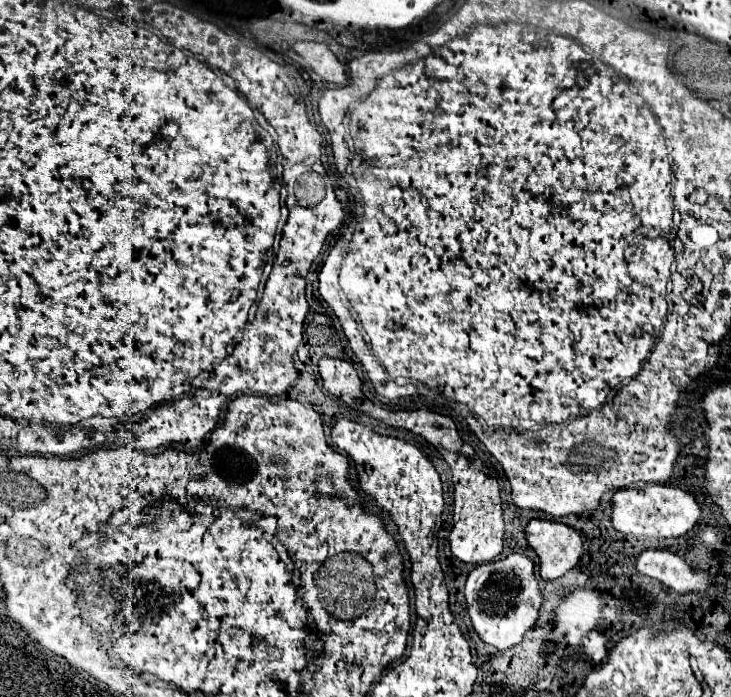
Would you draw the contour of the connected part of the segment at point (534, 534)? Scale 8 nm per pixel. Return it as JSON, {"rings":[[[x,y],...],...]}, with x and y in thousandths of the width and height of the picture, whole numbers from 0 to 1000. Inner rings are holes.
{"rings":[[[725,746],[720,775],[739,801],[739,826],[761,832],[782,818],[796,798],[796,769],[758,746]]]}

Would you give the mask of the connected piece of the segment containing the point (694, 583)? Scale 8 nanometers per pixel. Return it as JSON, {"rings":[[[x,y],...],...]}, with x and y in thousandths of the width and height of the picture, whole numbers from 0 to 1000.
{"rings":[[[884,789],[870,801],[867,812],[878,826],[897,829],[930,852],[936,849],[963,852],[966,846],[974,844],[974,829],[969,821],[947,818],[936,801],[914,789]]]}

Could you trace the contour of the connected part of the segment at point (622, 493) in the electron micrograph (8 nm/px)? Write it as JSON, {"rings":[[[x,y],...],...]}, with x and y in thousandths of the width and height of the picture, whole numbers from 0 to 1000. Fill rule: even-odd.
{"rings":[[[876,697],[851,700],[837,712],[837,755],[851,766],[878,772],[927,772],[952,755],[958,726],[947,709],[922,697]]]}

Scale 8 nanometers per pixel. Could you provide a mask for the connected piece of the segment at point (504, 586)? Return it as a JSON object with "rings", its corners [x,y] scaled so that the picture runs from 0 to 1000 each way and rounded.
{"rings":[[[698,795],[679,806],[654,809],[637,829],[635,855],[648,907],[662,924],[670,924],[681,933],[709,924],[717,907],[725,904],[736,890],[741,869],[741,852],[731,829],[731,809],[717,795]]]}

